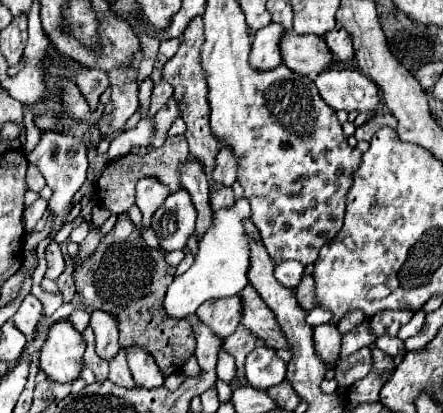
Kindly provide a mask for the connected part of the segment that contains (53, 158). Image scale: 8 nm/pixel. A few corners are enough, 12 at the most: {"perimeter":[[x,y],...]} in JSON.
{"perimeter":[[43,132],[27,160],[53,190],[53,238],[87,174],[79,138]]}

